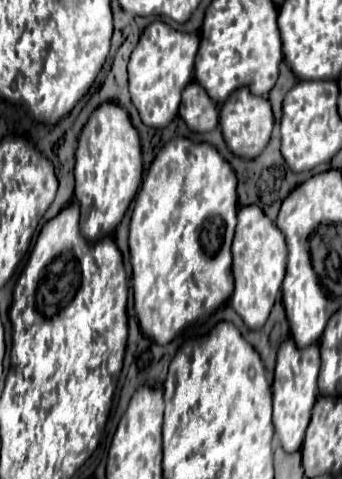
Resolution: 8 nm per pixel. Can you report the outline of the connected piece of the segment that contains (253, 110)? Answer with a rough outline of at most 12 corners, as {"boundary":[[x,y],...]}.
{"boundary":[[237,89],[221,105],[233,155],[261,155],[273,131],[265,97]]}

